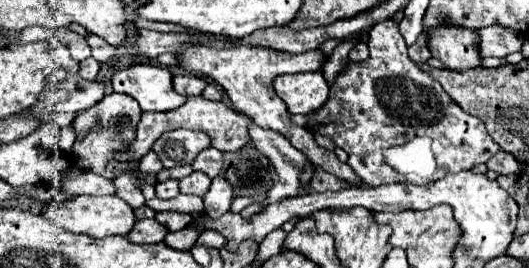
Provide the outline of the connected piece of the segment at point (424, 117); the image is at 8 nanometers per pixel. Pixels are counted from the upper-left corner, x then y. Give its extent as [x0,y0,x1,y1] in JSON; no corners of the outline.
[305,19,499,187]

